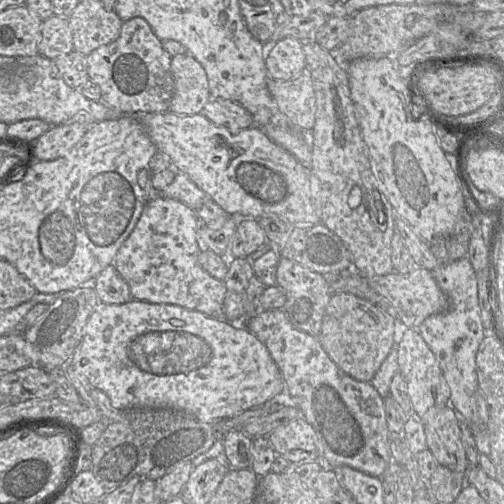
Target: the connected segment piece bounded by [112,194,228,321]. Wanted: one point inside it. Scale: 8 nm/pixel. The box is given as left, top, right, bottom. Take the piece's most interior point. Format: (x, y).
(160, 260)

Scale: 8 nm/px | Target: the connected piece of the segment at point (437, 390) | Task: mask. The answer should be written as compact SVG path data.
M408 327L397 344L397 350L399 372L406 383L414 415L422 419L429 409L450 405L450 389L439 362L418 329Z

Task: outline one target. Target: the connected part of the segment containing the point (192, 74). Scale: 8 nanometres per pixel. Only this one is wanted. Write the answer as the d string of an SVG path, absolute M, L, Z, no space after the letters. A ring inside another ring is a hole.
M189 53L171 59L174 92L169 111L178 115L201 114L211 99L207 74Z

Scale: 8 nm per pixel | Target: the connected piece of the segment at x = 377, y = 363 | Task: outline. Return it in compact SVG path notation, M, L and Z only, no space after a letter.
M333 293L317 338L343 373L371 382L394 346L394 333L395 319L376 305L350 293Z

